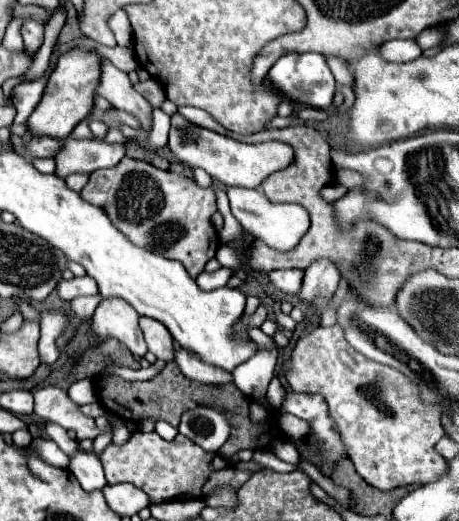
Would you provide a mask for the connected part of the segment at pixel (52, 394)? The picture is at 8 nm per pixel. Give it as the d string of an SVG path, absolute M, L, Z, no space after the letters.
M37 387L33 389L35 397L35 413L43 419L51 419L65 429L73 429L77 439L95 439L99 433L107 429L97 429L93 419L79 411L79 405L73 403L65 389L61 387Z

